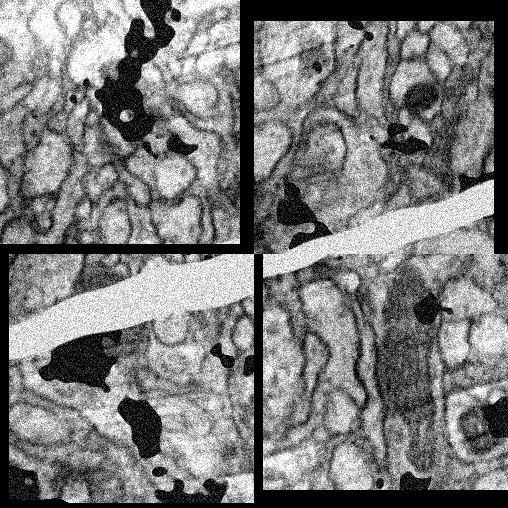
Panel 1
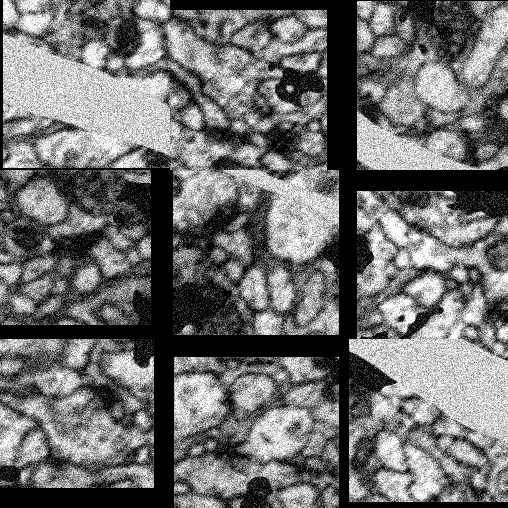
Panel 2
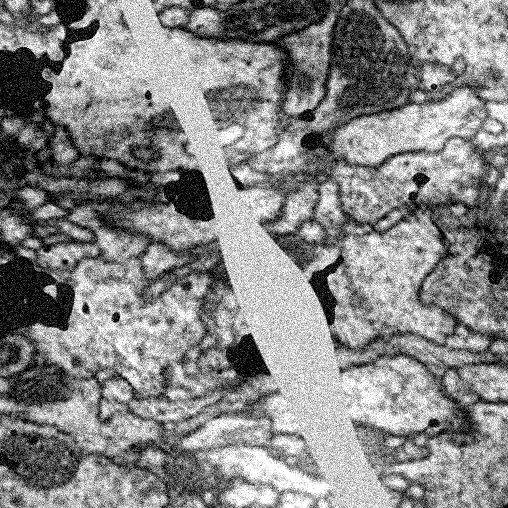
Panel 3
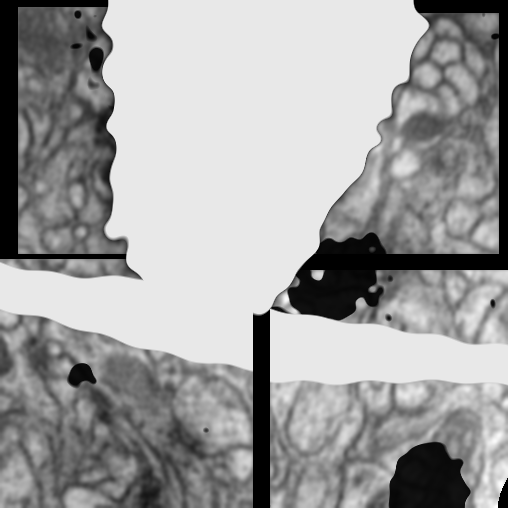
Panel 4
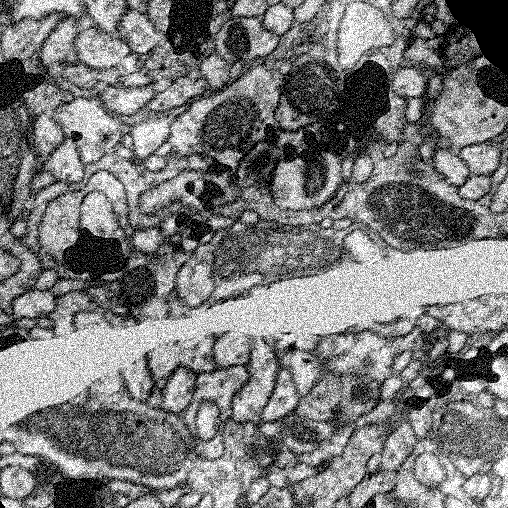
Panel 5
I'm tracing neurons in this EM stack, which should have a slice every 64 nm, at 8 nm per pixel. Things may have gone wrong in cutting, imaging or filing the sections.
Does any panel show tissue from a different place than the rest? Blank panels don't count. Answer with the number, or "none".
3

